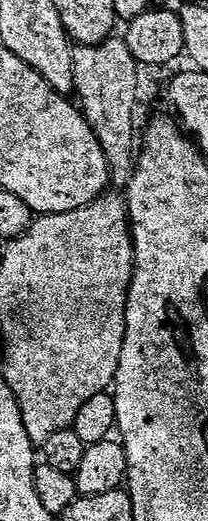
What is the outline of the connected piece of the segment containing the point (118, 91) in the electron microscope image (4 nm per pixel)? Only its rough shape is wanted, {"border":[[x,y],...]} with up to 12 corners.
{"border":[[123,38],[72,51],[73,92],[127,188],[139,66]]}

